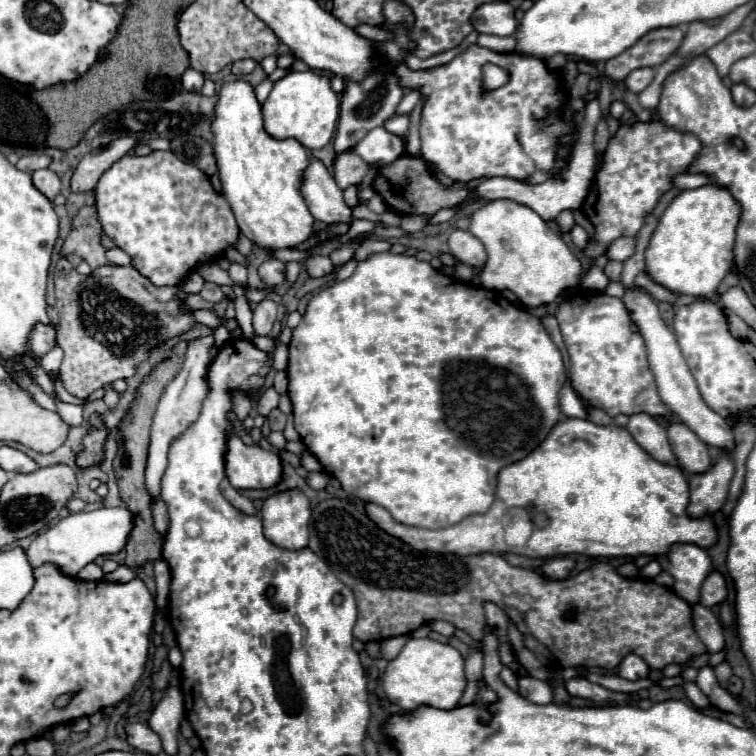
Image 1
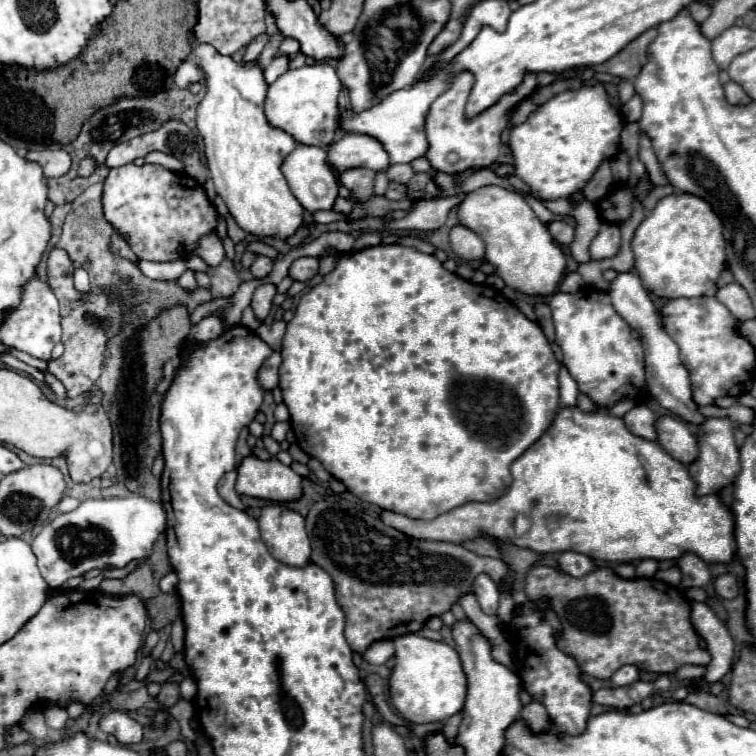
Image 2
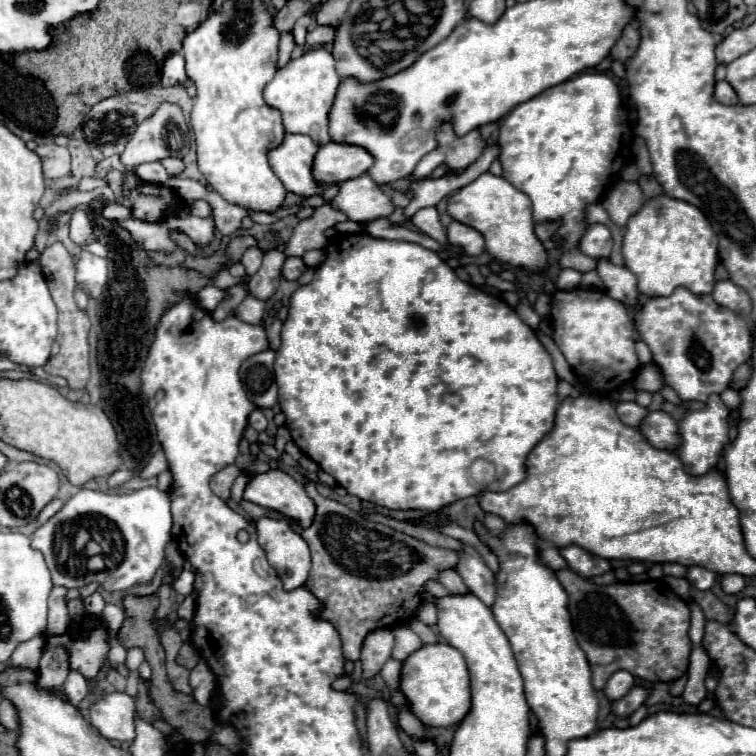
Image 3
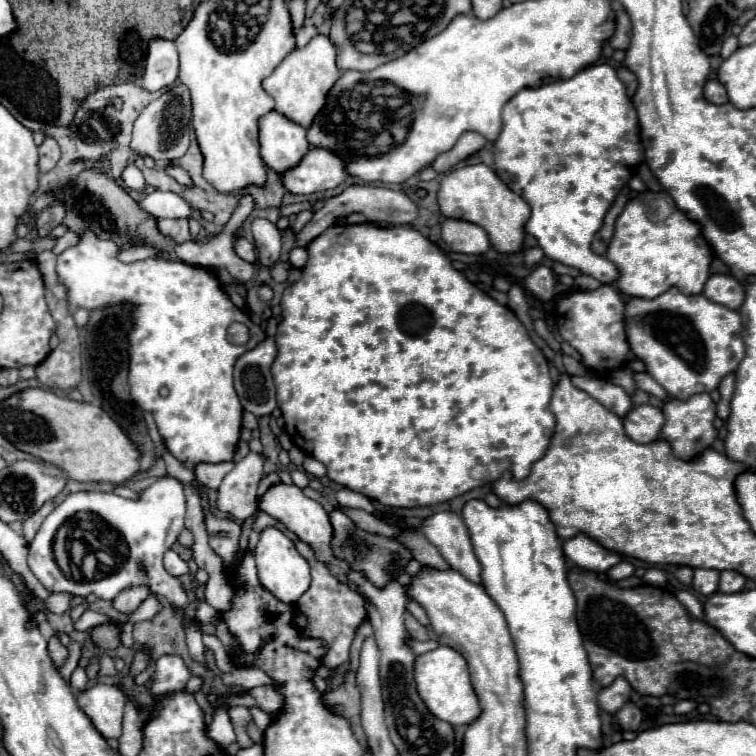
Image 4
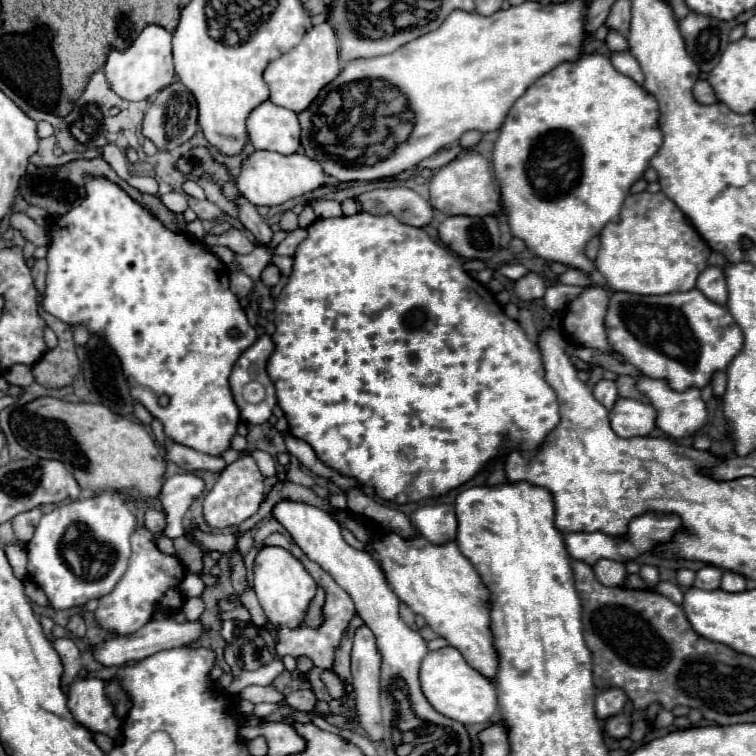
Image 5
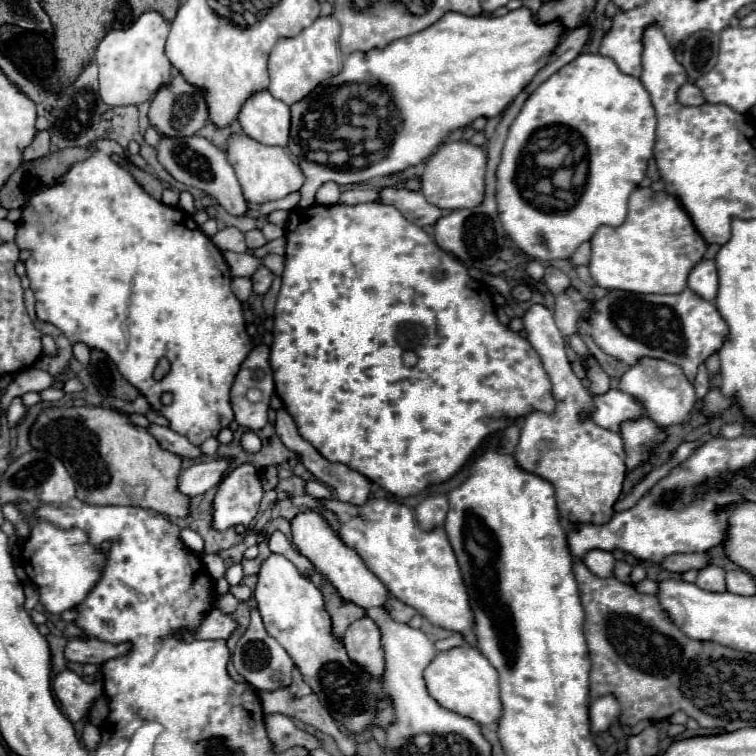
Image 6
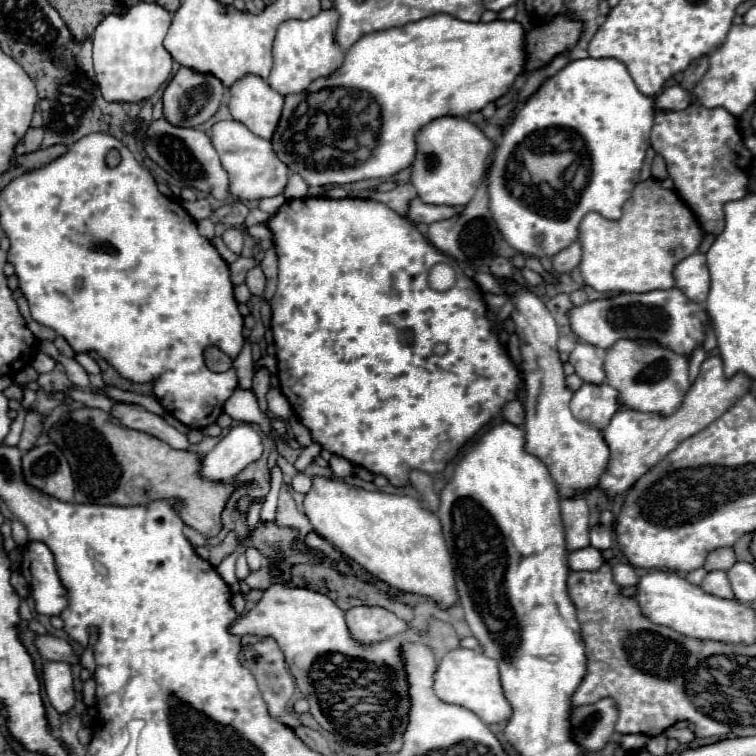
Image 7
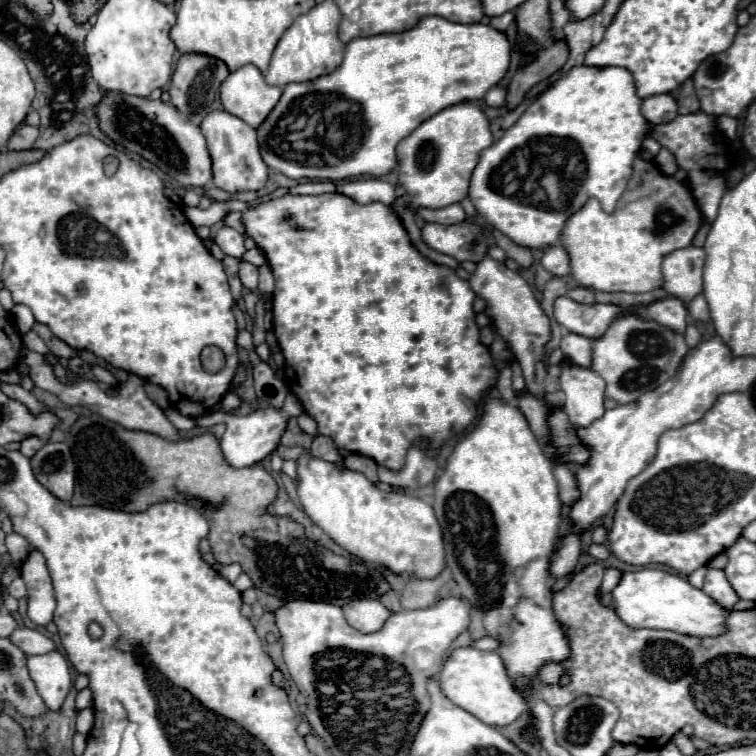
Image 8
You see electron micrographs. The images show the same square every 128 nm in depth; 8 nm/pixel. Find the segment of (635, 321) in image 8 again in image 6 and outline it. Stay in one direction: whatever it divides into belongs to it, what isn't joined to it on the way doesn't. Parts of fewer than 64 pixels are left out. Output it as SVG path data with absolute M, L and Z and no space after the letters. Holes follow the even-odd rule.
M654 358L640 360L640 364L624 372L620 380L620 390L636 396L644 406L648 418L652 418L662 428L686 424L692 418L696 406L696 392L692 384L686 380L682 370L676 368L676 364L668 364L664 360L654 360Z

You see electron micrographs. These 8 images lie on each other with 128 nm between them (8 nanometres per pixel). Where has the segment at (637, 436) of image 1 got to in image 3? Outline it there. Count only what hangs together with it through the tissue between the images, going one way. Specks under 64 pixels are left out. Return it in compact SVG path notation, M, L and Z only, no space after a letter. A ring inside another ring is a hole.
M622 402L616 406L616 412L620 416L620 420L632 428L640 428L642 420L648 416L648 410L638 406L636 402Z

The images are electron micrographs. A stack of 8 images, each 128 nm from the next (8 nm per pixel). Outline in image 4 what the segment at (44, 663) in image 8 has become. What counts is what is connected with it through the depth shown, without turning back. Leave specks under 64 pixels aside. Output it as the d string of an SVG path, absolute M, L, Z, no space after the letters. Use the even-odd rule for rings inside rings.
M98 684L78 694L78 706L84 710L84 714L92 720L92 724L104 738L122 736L124 704L126 696L116 686Z

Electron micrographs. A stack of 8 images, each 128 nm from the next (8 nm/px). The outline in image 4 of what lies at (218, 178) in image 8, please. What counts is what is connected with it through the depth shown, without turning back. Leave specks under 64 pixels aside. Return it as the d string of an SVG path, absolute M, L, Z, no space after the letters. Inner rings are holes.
M310 148L304 160L282 176L290 194L312 194L338 188L348 178L348 162L326 148ZM244 194L242 200L240 200L238 210L230 218L230 222L224 226L222 234L218 234L216 238L212 238L204 244L198 244L194 240L184 242L184 244L176 246L176 254L180 256L180 260L184 260L192 266L224 266L224 268L228 268L232 278L246 284L254 274L254 266L244 264L244 260L240 260L236 256L236 252L234 252L234 234L242 226L242 222L248 218L252 208L254 208L252 196Z

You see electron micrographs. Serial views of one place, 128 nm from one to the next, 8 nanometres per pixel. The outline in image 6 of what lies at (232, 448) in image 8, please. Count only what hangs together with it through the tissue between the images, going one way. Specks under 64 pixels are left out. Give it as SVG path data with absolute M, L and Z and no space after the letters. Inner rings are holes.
M246 432L242 436L242 448L248 452L258 452L262 448L262 440L254 432ZM212 460L212 462L194 464L194 466L180 472L178 490L180 490L180 494L184 494L188 498L200 496L206 490L210 490L212 486L216 486L222 480L226 470L228 470L226 460Z

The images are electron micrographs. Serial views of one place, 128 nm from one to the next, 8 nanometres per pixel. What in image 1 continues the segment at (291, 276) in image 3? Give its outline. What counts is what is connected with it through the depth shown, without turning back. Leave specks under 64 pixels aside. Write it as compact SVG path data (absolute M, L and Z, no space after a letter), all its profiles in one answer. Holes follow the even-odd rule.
M310 256L306 260L306 270L312 278L322 278L322 276L330 276L334 272L334 264L328 256Z

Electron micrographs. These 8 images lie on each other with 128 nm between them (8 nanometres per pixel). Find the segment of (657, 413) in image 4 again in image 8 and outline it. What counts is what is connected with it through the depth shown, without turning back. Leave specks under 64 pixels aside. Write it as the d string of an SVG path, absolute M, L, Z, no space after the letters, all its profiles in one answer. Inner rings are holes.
M562 364L560 386L566 394L566 414L576 426L590 426L594 420L604 416L604 380L590 368L580 368L574 364Z

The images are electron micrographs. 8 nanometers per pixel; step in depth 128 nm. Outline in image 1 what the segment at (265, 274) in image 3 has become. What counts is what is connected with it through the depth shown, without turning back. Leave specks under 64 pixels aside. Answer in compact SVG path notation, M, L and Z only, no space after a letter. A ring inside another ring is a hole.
M262 300L258 308L254 310L254 334L256 336L268 336L272 326L276 322L276 304L272 300Z

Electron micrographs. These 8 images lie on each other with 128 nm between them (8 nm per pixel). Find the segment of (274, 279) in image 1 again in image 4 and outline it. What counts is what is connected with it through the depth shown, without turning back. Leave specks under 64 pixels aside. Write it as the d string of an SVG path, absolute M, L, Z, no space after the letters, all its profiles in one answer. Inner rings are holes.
M238 238L238 240L236 240L236 254L238 254L242 260L246 260L246 262L256 264L256 248L254 248L254 244L248 242L246 238Z

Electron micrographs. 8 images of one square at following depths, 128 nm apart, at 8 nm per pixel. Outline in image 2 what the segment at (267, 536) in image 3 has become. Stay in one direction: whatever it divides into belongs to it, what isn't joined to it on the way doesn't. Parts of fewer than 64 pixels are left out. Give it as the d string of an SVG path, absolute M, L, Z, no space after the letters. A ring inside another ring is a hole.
M270 504L262 508L258 522L264 544L280 562L304 566L310 560L310 538L300 512L284 504Z

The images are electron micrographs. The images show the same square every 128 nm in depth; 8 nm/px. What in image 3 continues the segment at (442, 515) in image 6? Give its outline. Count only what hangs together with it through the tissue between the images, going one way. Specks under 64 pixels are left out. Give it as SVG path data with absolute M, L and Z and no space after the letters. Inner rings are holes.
M464 546L464 554L460 554L460 564L456 570L470 592L478 596L486 606L492 606L496 600L496 578L478 552L470 546Z

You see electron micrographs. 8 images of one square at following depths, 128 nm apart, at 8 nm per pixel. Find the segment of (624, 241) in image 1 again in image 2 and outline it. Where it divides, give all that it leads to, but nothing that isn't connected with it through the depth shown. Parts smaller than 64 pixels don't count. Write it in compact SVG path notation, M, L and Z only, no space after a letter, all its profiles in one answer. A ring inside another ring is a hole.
M602 224L598 236L590 244L590 256L594 260L614 258L620 250L620 228L616 224Z

